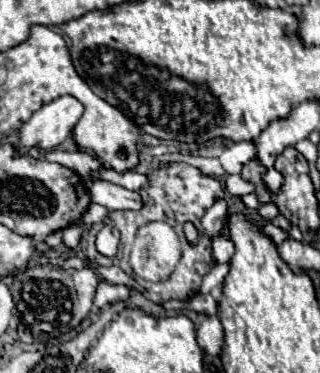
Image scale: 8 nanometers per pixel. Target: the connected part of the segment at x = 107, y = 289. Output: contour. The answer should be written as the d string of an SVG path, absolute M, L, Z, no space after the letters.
M100 282L96 296L94 296L94 304L98 308L104 308L106 304L114 304L114 302L124 302L130 298L130 290L126 286L114 286L108 282Z

